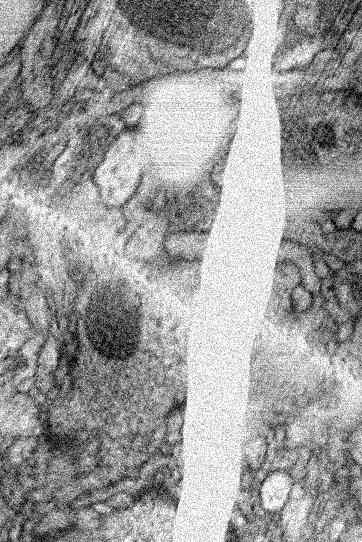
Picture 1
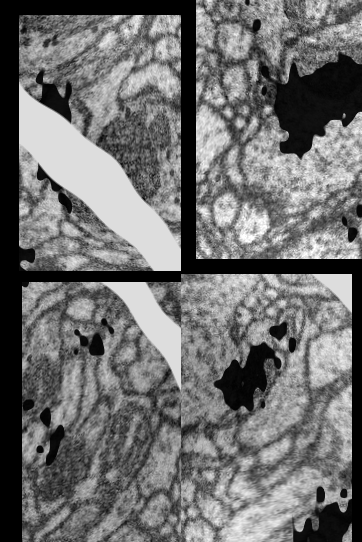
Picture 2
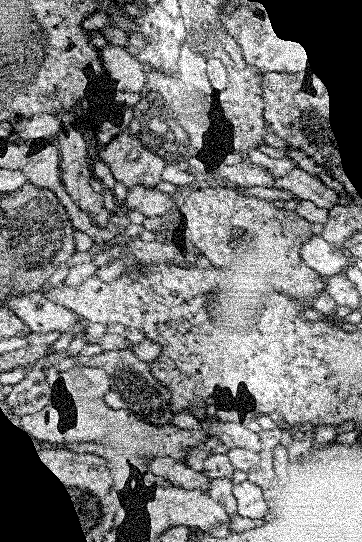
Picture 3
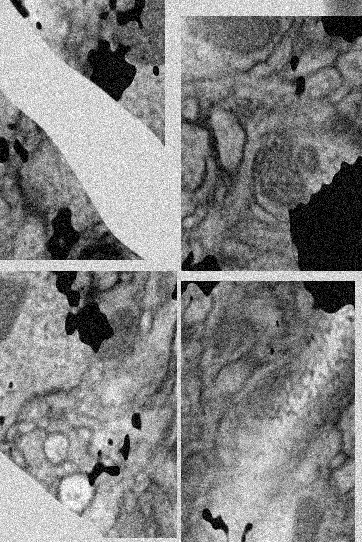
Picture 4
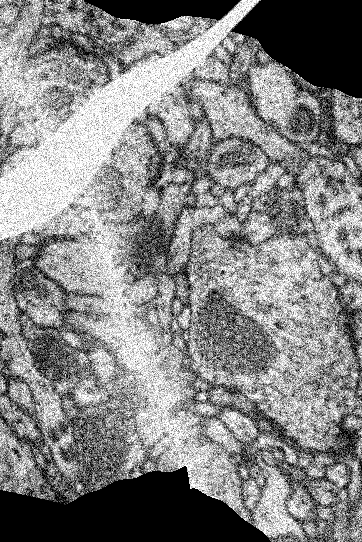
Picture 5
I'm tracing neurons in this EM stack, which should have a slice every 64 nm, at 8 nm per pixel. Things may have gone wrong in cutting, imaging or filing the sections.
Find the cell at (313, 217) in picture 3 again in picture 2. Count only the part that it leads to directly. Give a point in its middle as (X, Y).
(210, 0)

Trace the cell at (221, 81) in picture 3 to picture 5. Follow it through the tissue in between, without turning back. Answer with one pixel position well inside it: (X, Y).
(19, 393)

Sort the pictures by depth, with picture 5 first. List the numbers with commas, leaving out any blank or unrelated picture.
5, 1, 4, 2, 3

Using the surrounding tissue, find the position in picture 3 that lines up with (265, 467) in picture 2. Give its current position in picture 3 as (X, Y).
(174, 472)

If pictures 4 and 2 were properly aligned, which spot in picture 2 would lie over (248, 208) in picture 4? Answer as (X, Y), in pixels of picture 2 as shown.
(58, 225)

